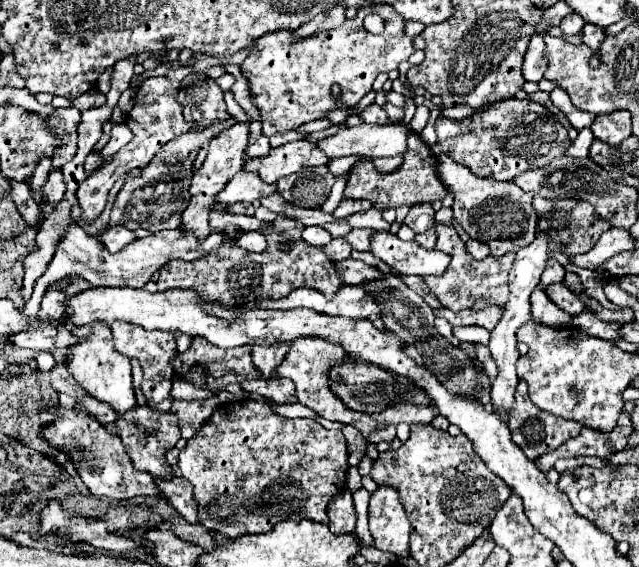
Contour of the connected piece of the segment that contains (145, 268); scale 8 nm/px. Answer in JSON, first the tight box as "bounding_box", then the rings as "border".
{"bounding_box":[21,222,225,316],"border":[[[73,222],[67,228],[65,236],[61,238],[61,242],[57,246],[57,252],[55,252],[47,272],[37,280],[31,300],[25,304],[25,308],[21,312],[25,312],[25,316],[35,316],[39,312],[39,304],[41,304],[41,298],[43,298],[43,292],[47,290],[47,286],[51,282],[59,282],[65,276],[77,274],[77,276],[85,278],[91,288],[97,288],[97,286],[143,288],[151,280],[155,270],[159,270],[167,260],[171,260],[171,258],[197,260],[197,258],[207,256],[209,252],[217,250],[223,242],[225,242],[225,234],[219,234],[219,232],[213,232],[205,242],[197,242],[197,238],[191,232],[161,230],[157,234],[151,234],[147,238],[141,238],[141,240],[135,240],[135,242],[127,244],[125,248],[121,248],[115,254],[109,254],[107,248],[101,244],[101,240],[87,236],[85,230],[81,230],[81,226],[77,226],[77,222]]]}

